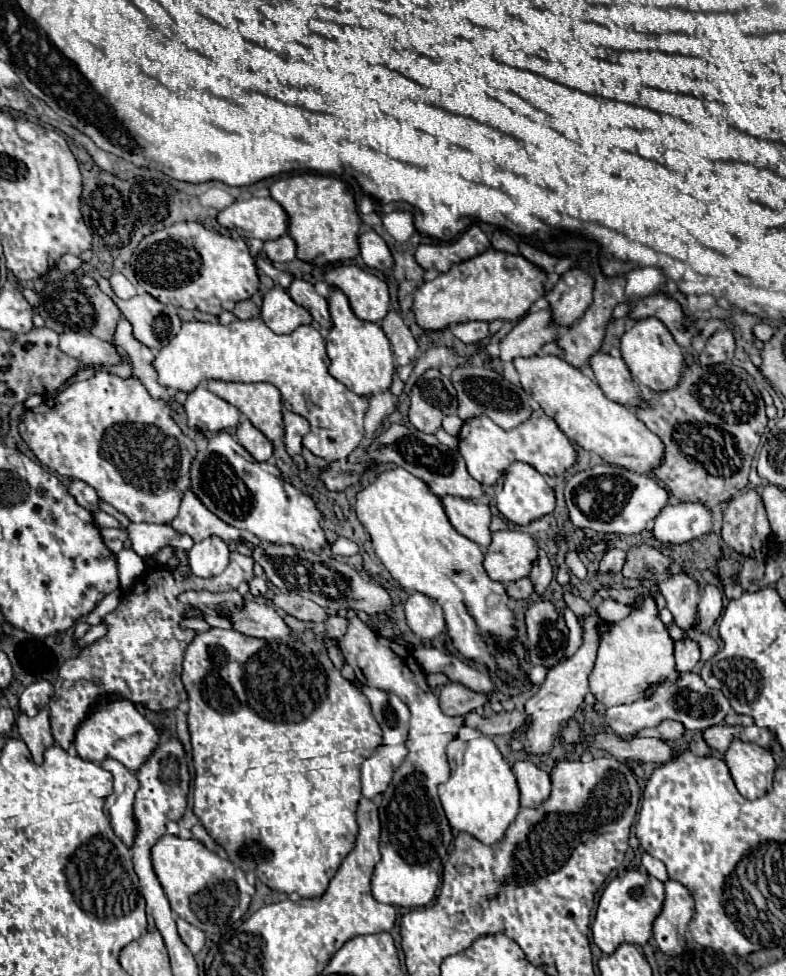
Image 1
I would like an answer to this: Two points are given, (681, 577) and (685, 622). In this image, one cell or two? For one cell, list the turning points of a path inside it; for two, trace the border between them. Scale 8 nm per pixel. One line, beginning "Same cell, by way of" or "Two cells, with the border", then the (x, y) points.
Same cell, by way of (681, 607)

